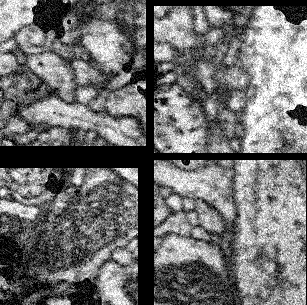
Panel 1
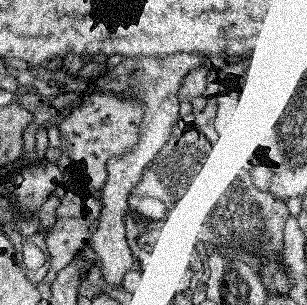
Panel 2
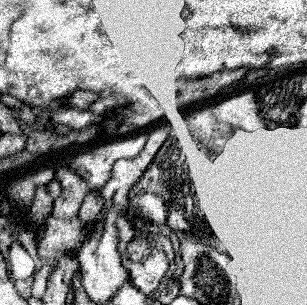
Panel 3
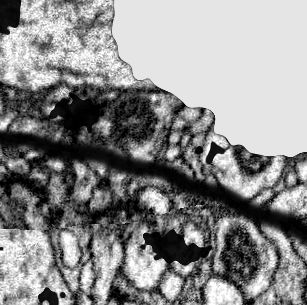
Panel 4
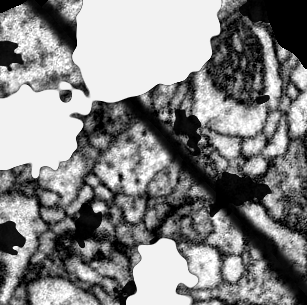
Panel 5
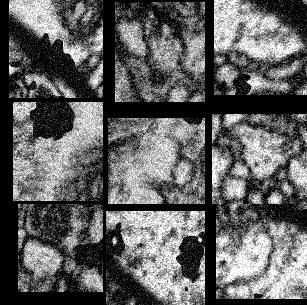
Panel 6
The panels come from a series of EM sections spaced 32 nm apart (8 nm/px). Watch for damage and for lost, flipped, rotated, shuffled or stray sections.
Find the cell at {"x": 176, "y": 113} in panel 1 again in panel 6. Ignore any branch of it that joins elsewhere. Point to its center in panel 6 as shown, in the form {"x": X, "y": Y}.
{"x": 221, "y": 259}

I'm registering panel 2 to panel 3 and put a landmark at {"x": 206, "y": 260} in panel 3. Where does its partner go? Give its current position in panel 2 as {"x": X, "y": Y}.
{"x": 229, "y": 266}

